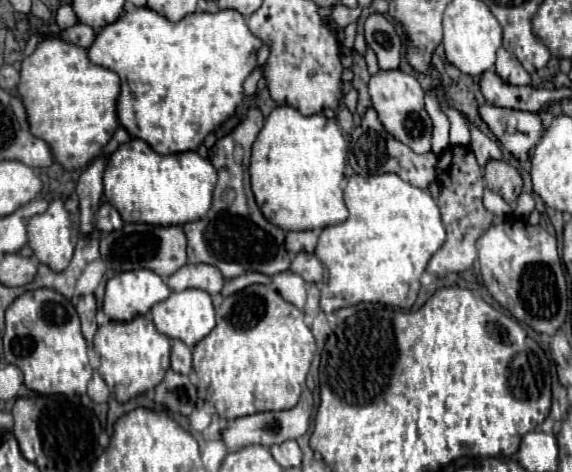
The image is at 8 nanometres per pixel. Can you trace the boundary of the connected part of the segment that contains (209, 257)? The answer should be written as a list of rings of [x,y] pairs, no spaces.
[[[252,107],[248,111],[248,117],[226,137],[218,139],[216,145],[210,149],[210,163],[218,171],[218,183],[214,187],[214,199],[208,215],[200,221],[192,221],[184,225],[184,233],[188,239],[188,263],[208,263],[220,269],[224,279],[238,277],[248,271],[258,271],[268,277],[282,273],[290,267],[290,257],[284,249],[284,231],[274,227],[270,221],[266,221],[260,213],[260,217],[252,215],[252,209],[244,195],[244,165],[236,163],[234,159],[234,147],[240,145],[244,149],[244,155],[250,155],[252,143],[258,135],[258,123],[262,127],[264,117],[258,107]]]

